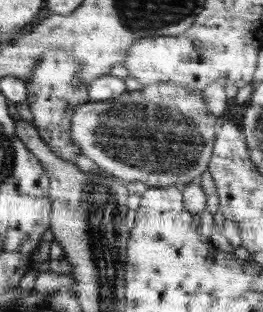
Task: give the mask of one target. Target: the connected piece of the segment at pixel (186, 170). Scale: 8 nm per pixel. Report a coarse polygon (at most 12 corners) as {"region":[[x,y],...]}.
{"region":[[160,82],[80,105],[83,155],[182,191],[207,170],[203,91]]}

